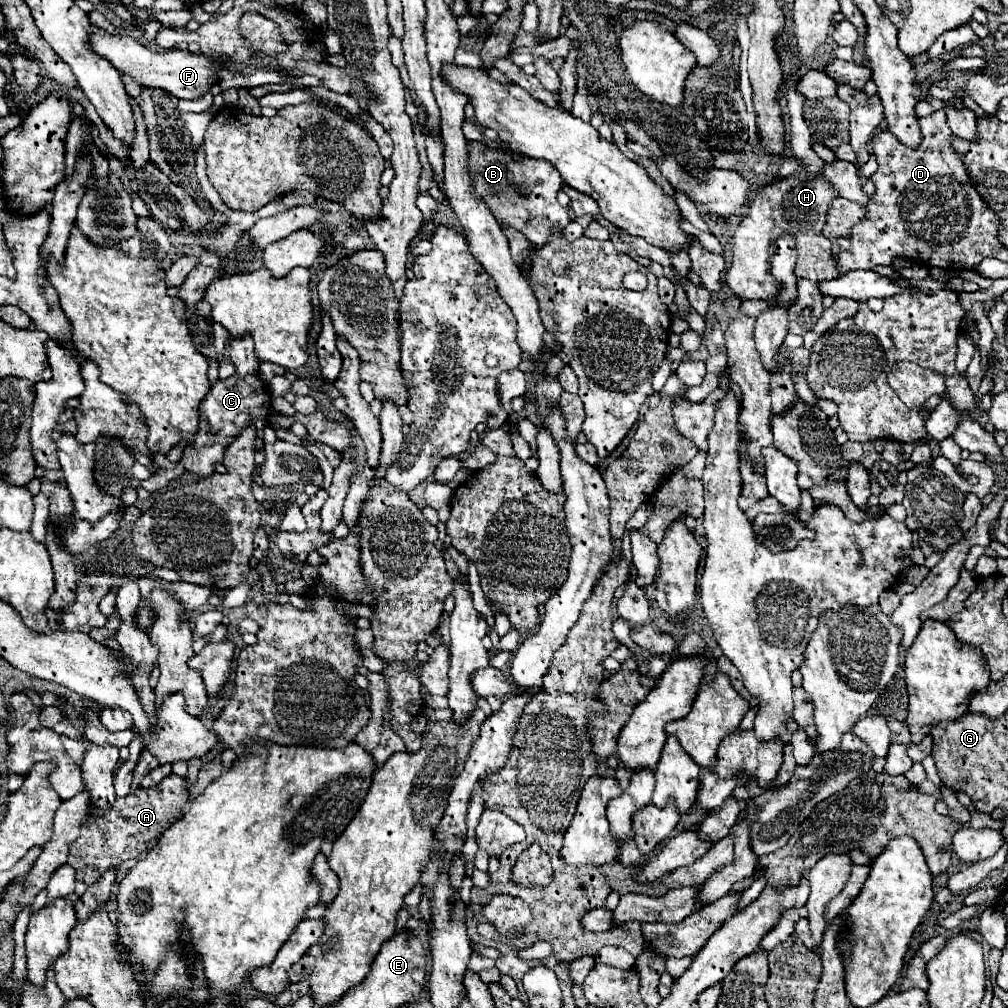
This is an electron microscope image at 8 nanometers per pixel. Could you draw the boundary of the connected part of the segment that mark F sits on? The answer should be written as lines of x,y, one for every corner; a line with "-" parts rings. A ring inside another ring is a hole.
101,28
95,30
95,34
91,38
91,46
95,52
99,52
103,58
107,58
123,76
129,76
135,82
149,86
149,88
167,90
177,98
189,98
189,100
201,98
203,94
207,94
211,84
217,84
221,80
223,70
233,70
231,58
227,58
227,56
209,58
205,54
191,54
191,52
183,52
179,48
167,50
167,52
151,52
129,36
121,36
121,34
111,36

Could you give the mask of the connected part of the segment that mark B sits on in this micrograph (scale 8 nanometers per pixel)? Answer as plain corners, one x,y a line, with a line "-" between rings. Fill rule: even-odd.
467,142
469,146
469,174
473,174
473,186
481,194
483,202
489,206
493,216
501,226
513,226
527,236
529,242
541,246
549,240
551,226
565,228
569,224
567,210
557,202
557,192
563,180
555,166
535,158
513,158
505,150
491,150
481,142
-
517,186
527,186
529,194
519,196

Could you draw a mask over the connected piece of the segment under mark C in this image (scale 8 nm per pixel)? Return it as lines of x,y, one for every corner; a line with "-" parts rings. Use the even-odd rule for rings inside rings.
233,374
225,380
213,382
211,390
201,402
201,434
197,434
197,442
189,446
189,450
183,450
181,466
187,472
193,472
197,476
209,476
211,466
217,462
223,462
223,454
229,448
229,444
243,432
247,426
255,426
257,438
255,438
255,452
263,448
263,428
269,424
271,416
271,390
269,384
263,382
259,374
239,376

